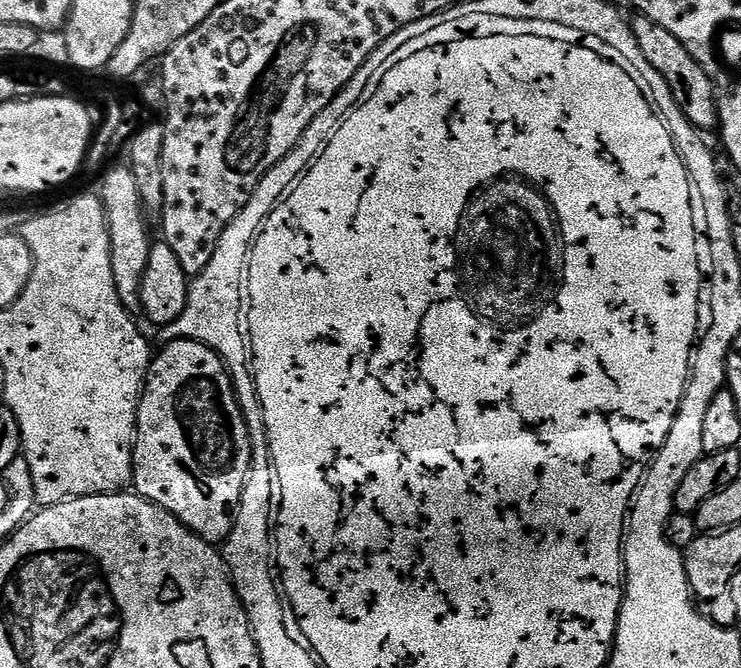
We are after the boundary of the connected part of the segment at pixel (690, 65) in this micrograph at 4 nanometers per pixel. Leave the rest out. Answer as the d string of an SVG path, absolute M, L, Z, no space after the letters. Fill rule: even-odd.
M636 14L633 17L630 23L634 38L646 62L650 62L650 66L654 66L654 70L658 70L658 74L668 83L669 93L680 108L680 112L688 119L689 124L701 133L708 132L711 128L713 131L720 122L716 105L716 88L704 67L693 58L690 50L686 50L686 46L682 46L682 42L678 42L678 38L674 38L674 34L670 34L670 30L665 30L664 27L658 26L658 22L645 16Z

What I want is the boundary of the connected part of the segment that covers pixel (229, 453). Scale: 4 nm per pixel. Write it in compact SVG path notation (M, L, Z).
M173 340L157 351L148 367L148 379L144 382L144 393L140 396L140 408L136 412L136 449L132 452L132 484L135 491L145 496L152 504L162 506L174 518L178 518L194 534L198 534L208 544L223 545L232 533L236 521L236 511L240 508L240 499L244 493L244 483L248 481L248 473L252 471L252 435L248 433L248 424L244 420L244 411L236 397L236 387L232 385L232 377L224 359L212 348L193 340Z

